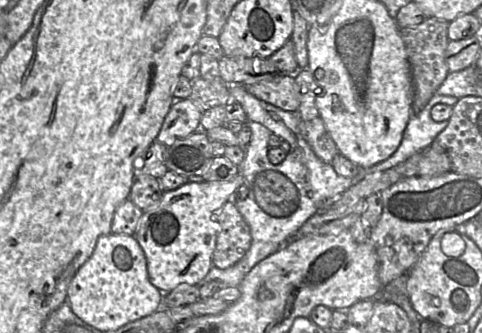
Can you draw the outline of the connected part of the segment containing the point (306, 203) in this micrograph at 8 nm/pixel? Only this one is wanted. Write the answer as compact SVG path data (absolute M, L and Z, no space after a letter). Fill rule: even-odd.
M228 83L228 85L231 99L242 106L248 118L247 123L243 124L247 124L251 130L250 142L245 147L245 157L239 166L243 183L248 187L248 195L244 200L235 201L234 205L250 228L252 242L249 250L236 264L227 269L212 266L202 281L202 284L219 282L221 288L238 287L258 262L286 247L289 242L293 242L293 235L310 217L320 210L328 210L338 196L367 175L388 170L429 147L448 124L446 120L433 121L431 109L437 104L453 107L459 100L454 96L435 94L424 110L411 115L398 149L388 159L368 168L359 168L355 177L347 178L338 175L331 164L323 162L315 155L300 132L297 110L290 112L264 102L247 92L243 84ZM271 133L281 137L290 146L286 158L279 164L272 164L267 156Z

